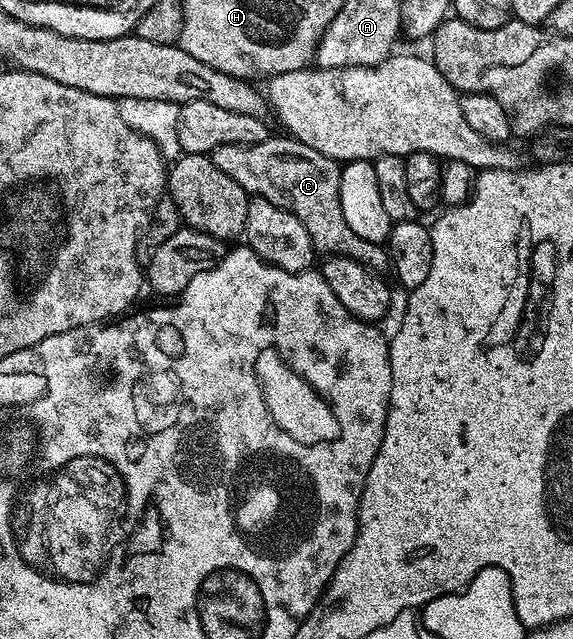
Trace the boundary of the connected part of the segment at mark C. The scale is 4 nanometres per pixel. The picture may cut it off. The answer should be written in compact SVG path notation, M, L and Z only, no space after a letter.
M270 137L250 147L219 145L212 151L211 158L219 170L227 173L227 177L250 196L271 201L299 217L303 229L307 229L307 237L311 237L314 252L322 256L346 255L364 267L384 272L387 267L386 248L380 243L363 241L363 237L357 236L343 217L343 205L339 201L342 164L319 153L319 149L311 149L311 145L303 145L292 137L284 138Z

